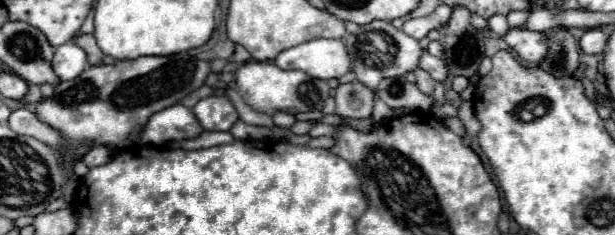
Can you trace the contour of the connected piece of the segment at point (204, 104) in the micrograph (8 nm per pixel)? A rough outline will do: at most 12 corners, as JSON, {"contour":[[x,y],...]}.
{"contour":[[227,96],[193,106],[203,130],[229,130],[239,120]]}

